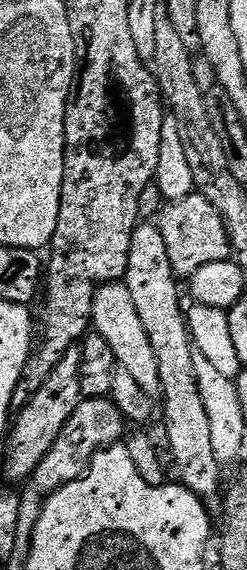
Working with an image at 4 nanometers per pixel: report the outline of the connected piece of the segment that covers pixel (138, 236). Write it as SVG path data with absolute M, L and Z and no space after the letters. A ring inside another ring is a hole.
M138 224L131 236L129 263L124 276L125 287L131 292L131 300L139 311L139 320L147 331L147 340L151 340L151 349L155 351L155 360L159 360L159 384L161 385L160 405L165 405L163 425L171 440L172 469L177 470L180 485L185 486L196 498L206 504L216 503L223 494L221 474L223 467L215 460L214 445L211 444L211 425L207 411L203 408L196 382L193 353L195 347L189 336L187 314L181 310L181 294L177 291L179 279L171 268L167 257L167 244L159 236L155 224Z

